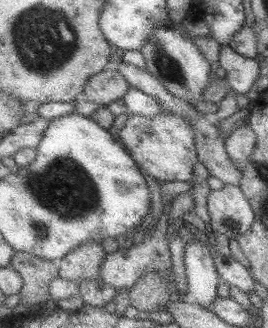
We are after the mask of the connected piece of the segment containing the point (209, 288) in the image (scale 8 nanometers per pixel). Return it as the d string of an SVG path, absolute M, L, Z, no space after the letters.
M197 238L189 240L186 243L186 248L184 248L183 261L187 274L188 292L191 296L191 301L197 302L199 305L209 309L211 302L218 297L216 288L222 280L214 266L214 258L210 250L206 248L206 243Z

